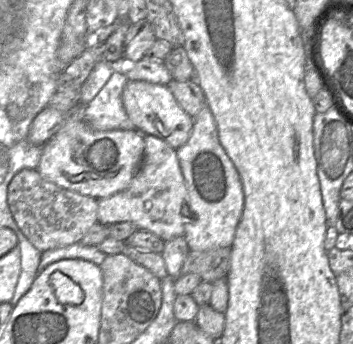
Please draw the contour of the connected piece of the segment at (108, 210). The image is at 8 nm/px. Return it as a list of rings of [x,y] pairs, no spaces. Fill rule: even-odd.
[[[143,135],[144,157],[139,170],[125,190],[98,200],[98,222],[104,225],[131,222],[138,230],[149,231],[169,241],[184,236],[186,217],[182,209],[188,203],[188,192],[176,150],[153,135]]]

